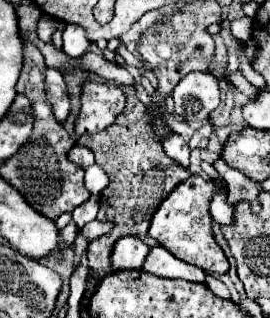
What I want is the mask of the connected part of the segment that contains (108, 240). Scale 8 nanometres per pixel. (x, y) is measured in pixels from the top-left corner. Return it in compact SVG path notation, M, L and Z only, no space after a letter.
M122 84L119 87L123 89L127 99L123 113L119 113L113 125L109 125L105 131L95 133L93 137L81 137L77 141L77 145L83 145L95 153L95 163L101 169L105 169L105 173L111 179L109 187L101 193L101 201L99 201L101 209L97 219L111 221L113 229L107 235L89 243L87 261L89 261L89 273L95 271L95 285L91 285L91 293L87 293L87 299L91 299L91 295L95 293L97 283L105 275L113 273L111 247L115 245L115 241L125 235L147 235L151 225L151 213L155 213L157 205L163 203L163 197L167 197L167 193L171 193L175 185L179 185L191 175L189 169L179 167L175 161L171 161L165 155L163 145L155 139L151 127L147 125L145 105L135 97L135 88Z

